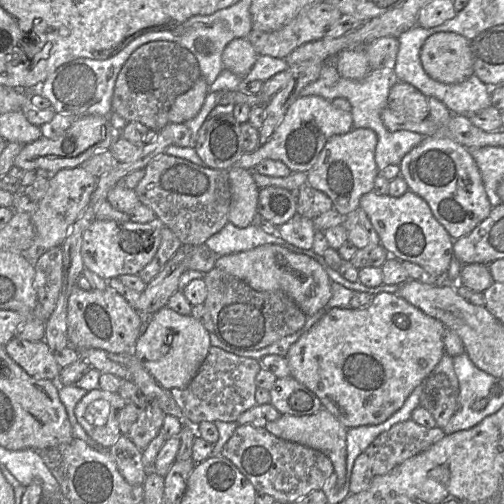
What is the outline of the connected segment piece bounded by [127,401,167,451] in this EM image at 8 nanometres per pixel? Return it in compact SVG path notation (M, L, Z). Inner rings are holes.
M149 401L128 432L128 438L143 451L161 431L167 414L157 401Z

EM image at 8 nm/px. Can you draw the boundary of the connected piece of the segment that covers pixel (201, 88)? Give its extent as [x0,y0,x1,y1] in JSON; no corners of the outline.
[168,76,208,123]

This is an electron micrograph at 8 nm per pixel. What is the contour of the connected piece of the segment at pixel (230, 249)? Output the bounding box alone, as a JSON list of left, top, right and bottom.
[205,222,328,267]

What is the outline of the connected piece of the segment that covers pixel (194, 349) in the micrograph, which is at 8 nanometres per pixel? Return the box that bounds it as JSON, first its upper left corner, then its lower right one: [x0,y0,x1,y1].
[133,306,211,389]

